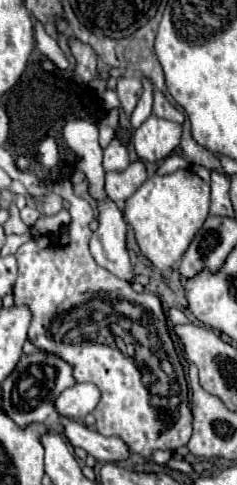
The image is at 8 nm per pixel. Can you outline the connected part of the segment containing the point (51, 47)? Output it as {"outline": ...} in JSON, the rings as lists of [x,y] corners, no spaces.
{"outline":[[[35,21],[34,36],[35,40],[37,40],[36,45],[38,50],[41,51],[49,61],[53,61],[61,71],[71,71],[71,65],[69,65],[65,53],[61,51],[58,43],[50,37],[46,31],[43,31],[43,25],[37,23],[37,21]]]}

